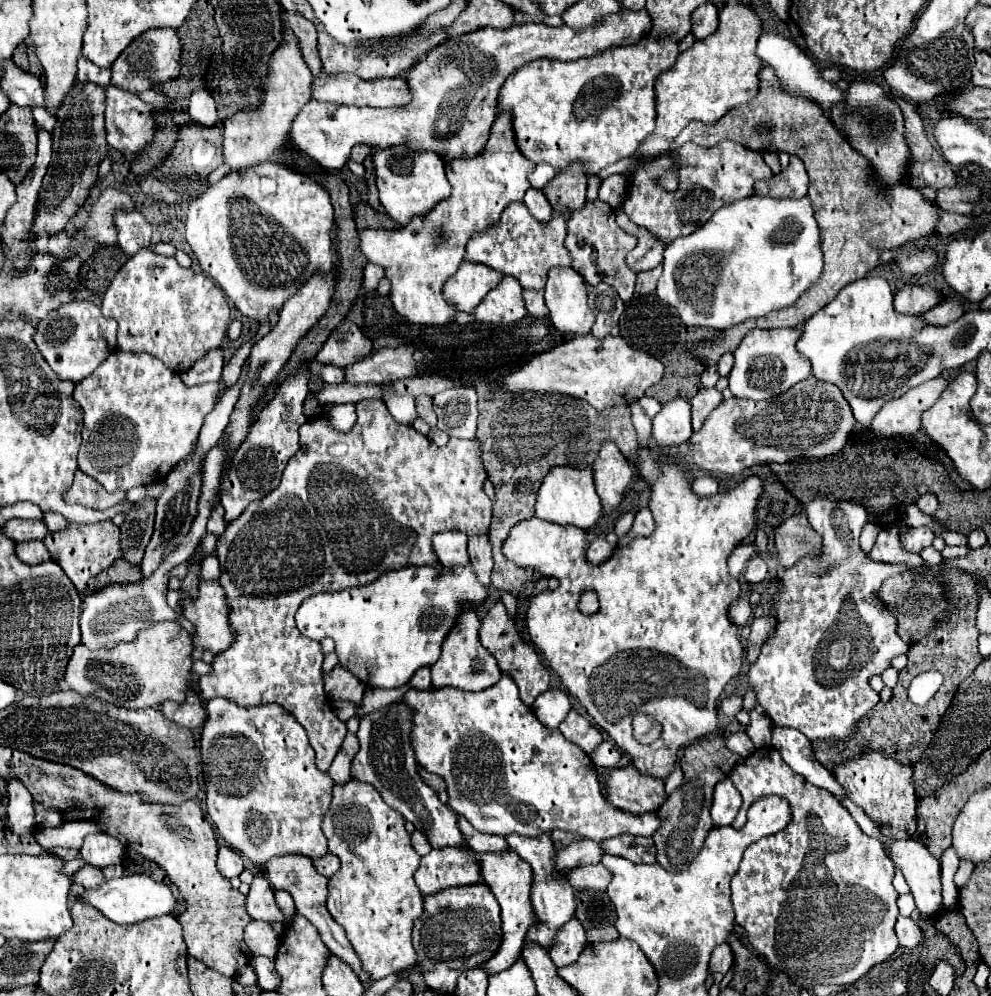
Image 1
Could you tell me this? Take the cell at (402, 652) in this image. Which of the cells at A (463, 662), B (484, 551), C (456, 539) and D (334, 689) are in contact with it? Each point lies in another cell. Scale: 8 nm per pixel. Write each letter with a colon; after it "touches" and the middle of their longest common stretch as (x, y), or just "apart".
A: touches (449, 634)
B: touches (478, 577)
C: touches (455, 566)
D: touches (352, 673)

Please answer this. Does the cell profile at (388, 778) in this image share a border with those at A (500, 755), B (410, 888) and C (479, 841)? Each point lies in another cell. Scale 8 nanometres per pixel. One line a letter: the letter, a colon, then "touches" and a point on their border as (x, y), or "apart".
A: touches (410, 731)
B: touches (381, 796)
C: touches (463, 834)

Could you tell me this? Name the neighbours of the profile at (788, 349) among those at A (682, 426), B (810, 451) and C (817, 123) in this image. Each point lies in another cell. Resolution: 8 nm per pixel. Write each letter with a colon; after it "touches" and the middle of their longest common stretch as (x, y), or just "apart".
A: apart
B: touches (772, 397)
C: touches (764, 329)

